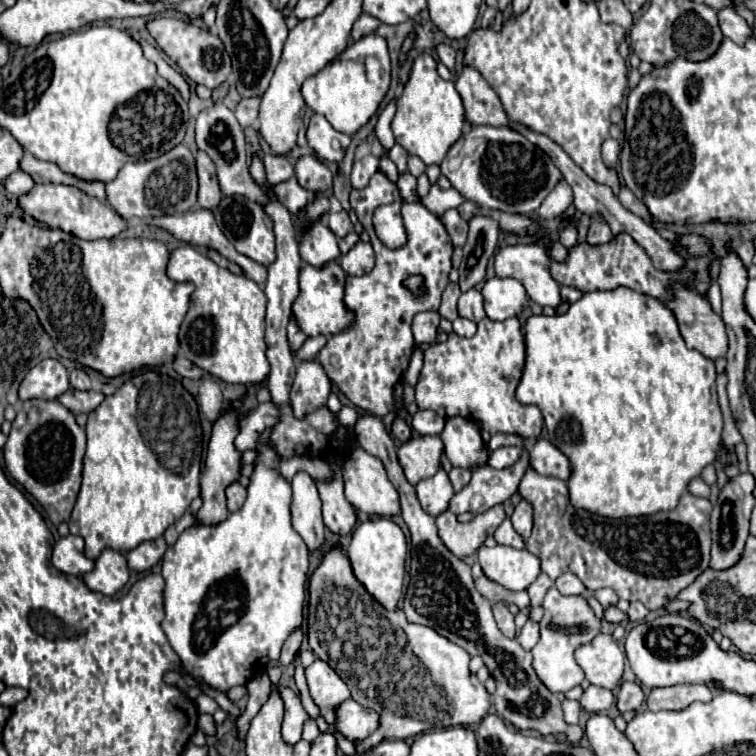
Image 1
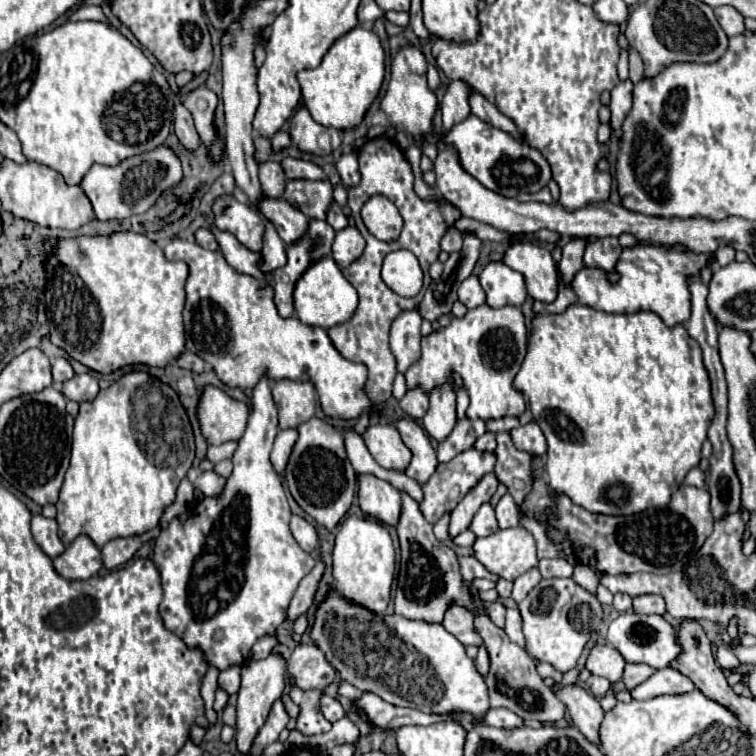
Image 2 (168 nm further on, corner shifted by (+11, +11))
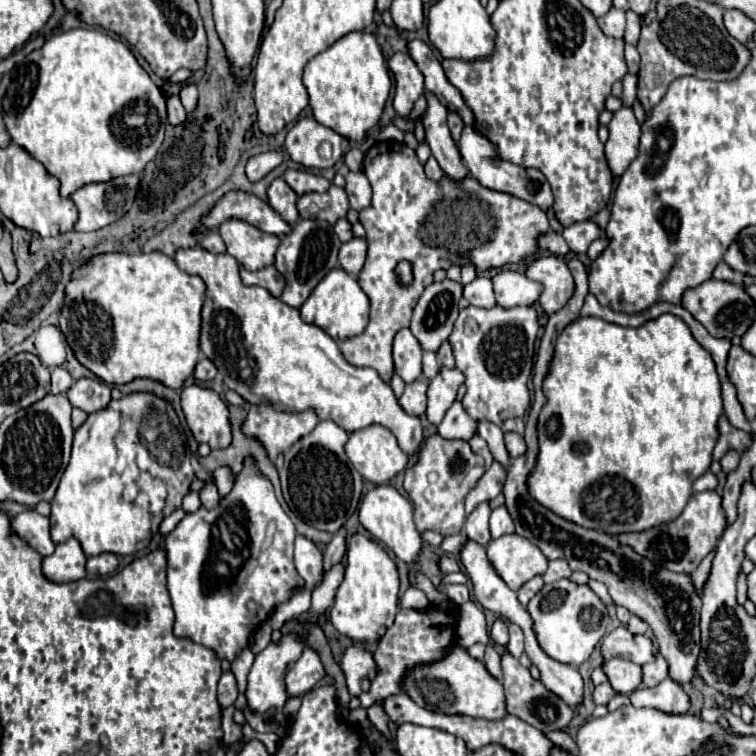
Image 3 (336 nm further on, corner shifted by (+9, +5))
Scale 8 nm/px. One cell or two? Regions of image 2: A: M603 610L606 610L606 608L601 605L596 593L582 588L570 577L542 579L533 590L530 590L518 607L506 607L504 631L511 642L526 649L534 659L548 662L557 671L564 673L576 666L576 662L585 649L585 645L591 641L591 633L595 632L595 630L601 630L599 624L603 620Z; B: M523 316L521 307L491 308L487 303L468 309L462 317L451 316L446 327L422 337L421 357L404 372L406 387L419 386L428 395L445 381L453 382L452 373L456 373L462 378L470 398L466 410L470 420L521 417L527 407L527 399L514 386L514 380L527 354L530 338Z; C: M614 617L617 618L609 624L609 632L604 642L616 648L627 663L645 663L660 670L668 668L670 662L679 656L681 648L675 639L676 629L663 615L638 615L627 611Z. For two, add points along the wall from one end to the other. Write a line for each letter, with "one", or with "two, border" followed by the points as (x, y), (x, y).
A: two, border (518, 607), (521, 628), (526, 648)
B: one
C: one

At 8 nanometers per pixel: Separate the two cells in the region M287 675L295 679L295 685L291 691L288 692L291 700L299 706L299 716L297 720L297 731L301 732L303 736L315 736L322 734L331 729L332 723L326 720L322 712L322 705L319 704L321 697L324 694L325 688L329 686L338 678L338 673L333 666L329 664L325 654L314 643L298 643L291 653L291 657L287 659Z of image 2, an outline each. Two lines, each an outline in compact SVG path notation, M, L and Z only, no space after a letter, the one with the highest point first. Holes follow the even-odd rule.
M298 643L287 659L287 675L295 679L294 687L301 690L325 690L338 678L325 654L314 643Z
M292 687L288 692L291 700L299 706L297 720L297 731L303 736L315 736L331 729L332 723L326 720L322 712L322 705L319 704L324 691L321 689L301 690L299 687Z

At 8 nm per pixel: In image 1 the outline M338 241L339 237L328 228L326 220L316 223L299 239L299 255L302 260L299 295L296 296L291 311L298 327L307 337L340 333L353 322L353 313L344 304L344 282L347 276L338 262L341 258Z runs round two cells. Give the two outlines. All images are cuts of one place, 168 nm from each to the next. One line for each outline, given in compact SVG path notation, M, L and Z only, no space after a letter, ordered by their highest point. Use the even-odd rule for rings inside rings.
M326 220L316 223L299 239L299 255L302 263L323 267L341 258L339 237L328 228Z
M331 261L323 267L302 263L299 273L299 295L292 304L291 311L298 327L307 337L344 331L353 322L353 313L344 304L346 273L338 261Z

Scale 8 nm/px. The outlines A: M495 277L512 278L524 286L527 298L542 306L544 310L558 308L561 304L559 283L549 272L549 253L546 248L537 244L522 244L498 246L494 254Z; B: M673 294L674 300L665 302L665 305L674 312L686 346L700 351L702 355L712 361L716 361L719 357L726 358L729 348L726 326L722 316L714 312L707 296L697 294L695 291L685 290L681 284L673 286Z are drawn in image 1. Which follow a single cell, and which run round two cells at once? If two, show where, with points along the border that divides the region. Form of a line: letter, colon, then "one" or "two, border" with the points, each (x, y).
A: one
B: one

